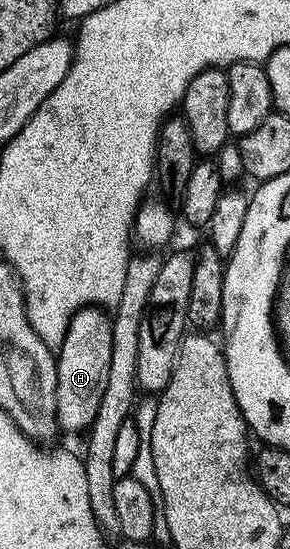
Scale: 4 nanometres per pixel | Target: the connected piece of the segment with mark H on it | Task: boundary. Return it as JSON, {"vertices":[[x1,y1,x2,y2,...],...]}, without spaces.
{"vertices":[[102,309,79,310,67,329,67,335,57,348,57,412,59,430,86,431,97,416,101,396,109,376,109,356,111,355,111,318]]}

